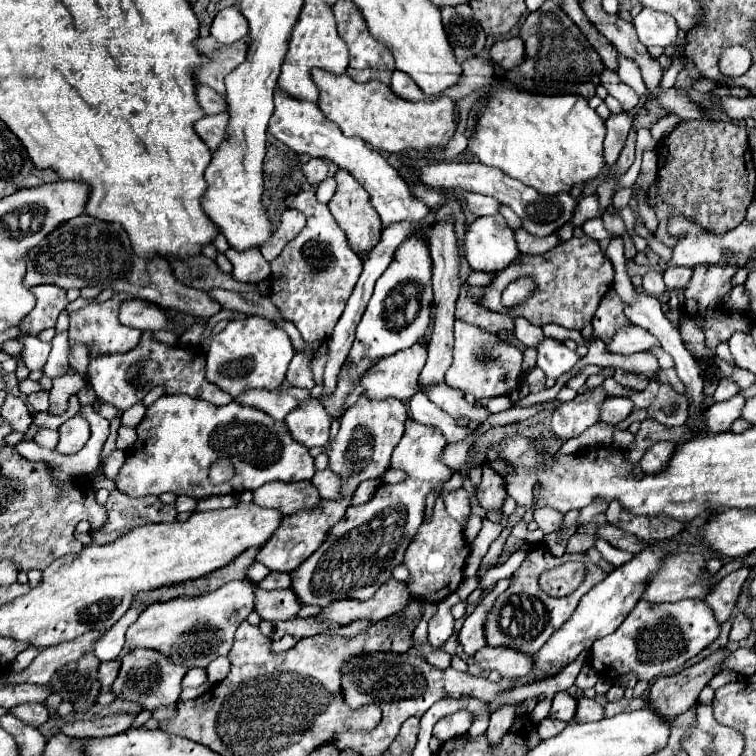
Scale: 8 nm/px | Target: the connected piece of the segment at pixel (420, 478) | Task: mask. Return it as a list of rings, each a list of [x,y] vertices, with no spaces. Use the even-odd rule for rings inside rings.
[[[413,419],[407,421],[405,435],[391,457],[391,467],[403,469],[407,479],[397,485],[381,485],[373,499],[349,507],[343,521],[339,521],[327,535],[327,541],[291,571],[291,589],[299,597],[299,603],[325,607],[343,597],[359,601],[373,597],[373,593],[391,577],[393,567],[403,563],[403,553],[417,527],[423,523],[427,493],[451,477],[451,469],[441,461],[445,447],[447,439],[437,427],[421,425]]]

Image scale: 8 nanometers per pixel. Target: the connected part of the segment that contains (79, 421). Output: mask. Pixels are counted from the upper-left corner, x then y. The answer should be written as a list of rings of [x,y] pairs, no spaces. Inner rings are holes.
[[[75,415],[71,419],[67,419],[61,427],[59,427],[59,445],[57,451],[59,453],[77,453],[79,449],[85,447],[91,431],[89,431],[89,423],[87,419],[83,419],[81,415]]]

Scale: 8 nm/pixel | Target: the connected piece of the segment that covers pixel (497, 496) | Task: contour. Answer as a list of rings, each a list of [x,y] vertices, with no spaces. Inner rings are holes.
[[[481,465],[481,467],[483,467],[483,481],[477,487],[477,499],[479,499],[479,505],[483,507],[483,511],[491,513],[491,511],[497,511],[503,507],[503,501],[505,501],[503,479],[489,465]]]

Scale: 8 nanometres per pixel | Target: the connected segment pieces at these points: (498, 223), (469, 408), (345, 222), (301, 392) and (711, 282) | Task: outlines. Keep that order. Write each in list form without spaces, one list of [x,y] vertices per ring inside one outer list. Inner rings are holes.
[[[501,215],[477,217],[463,235],[465,259],[473,271],[497,273],[519,255],[513,229]]]
[[[439,381],[435,385],[427,385],[427,387],[417,383],[415,391],[425,393],[429,397],[429,401],[439,405],[443,411],[447,411],[455,419],[469,417],[471,421],[477,421],[477,419],[485,421],[491,415],[487,409],[481,409],[481,407],[475,407],[473,403],[467,403],[463,397],[463,391],[449,387],[445,381]]]
[[[339,169],[335,175],[335,181],[337,181],[337,191],[335,191],[333,199],[329,201],[329,211],[335,217],[335,221],[339,223],[339,227],[345,231],[349,247],[355,253],[369,253],[379,243],[383,223],[379,221],[379,215],[375,213],[375,209],[367,197],[367,191],[359,185],[359,181],[355,181],[351,177],[351,173]]]
[[[289,387],[289,389],[251,389],[243,393],[243,397],[237,399],[237,403],[253,407],[253,409],[263,409],[263,413],[271,415],[277,421],[283,421],[285,415],[299,403],[307,401],[311,395],[307,389],[299,387]]]
[[[727,263],[727,265],[697,265],[693,269],[691,281],[685,285],[685,291],[683,291],[685,293],[683,313],[687,317],[691,317],[697,323],[697,327],[705,333],[705,345],[713,353],[715,353],[715,347],[719,343],[727,343],[735,331],[751,333],[751,329],[753,329],[753,319],[749,315],[729,311],[723,307],[723,297],[733,289],[731,279],[737,273],[737,269],[739,269],[739,265],[731,265],[731,263]],[[693,309],[697,309],[697,311],[693,313]]]

